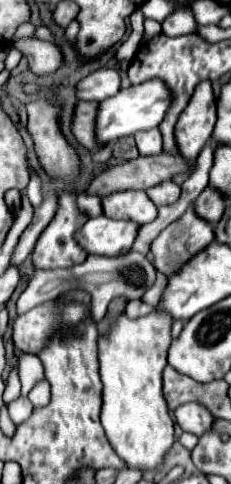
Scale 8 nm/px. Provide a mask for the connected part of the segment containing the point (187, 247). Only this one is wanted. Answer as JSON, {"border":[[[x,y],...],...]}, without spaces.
{"border":[[[194,205],[174,221],[174,225],[166,227],[156,241],[152,243],[152,253],[156,257],[156,269],[160,273],[172,273],[182,263],[194,257],[194,253],[202,251],[214,241],[214,227],[206,219],[194,213]]]}

